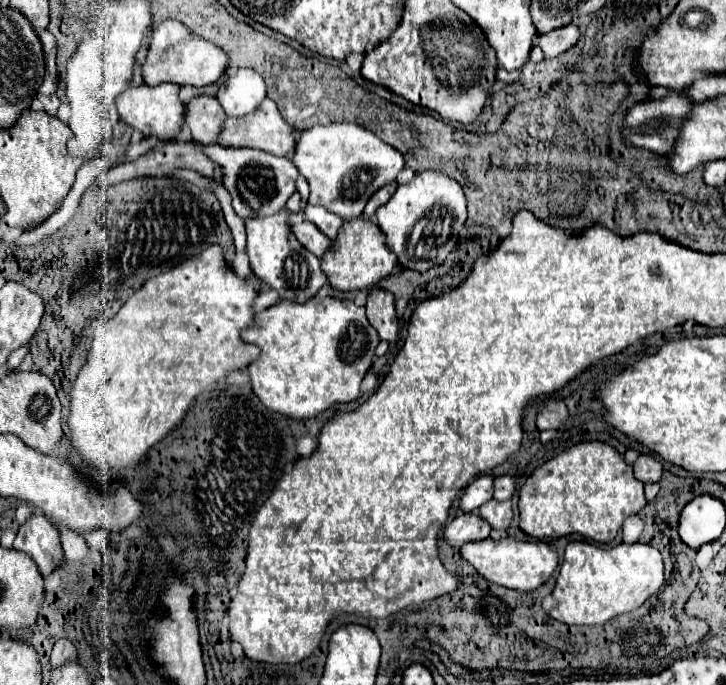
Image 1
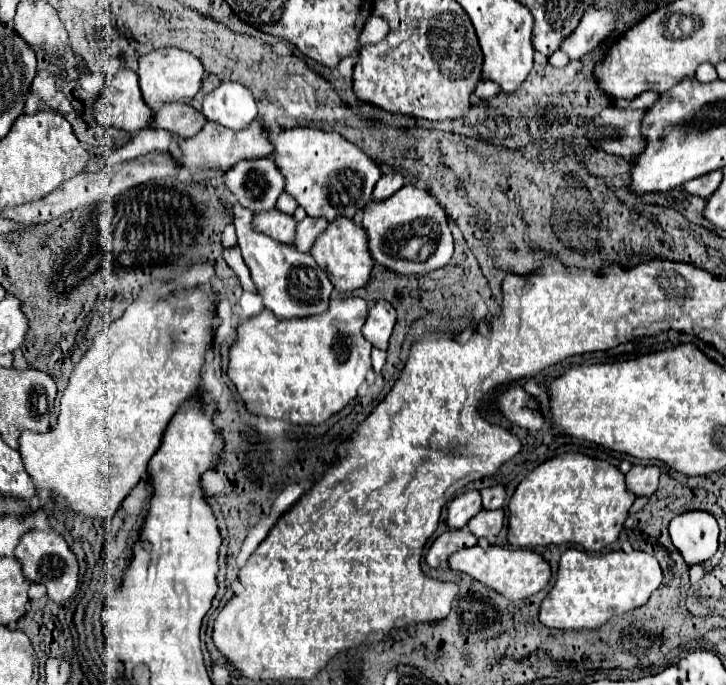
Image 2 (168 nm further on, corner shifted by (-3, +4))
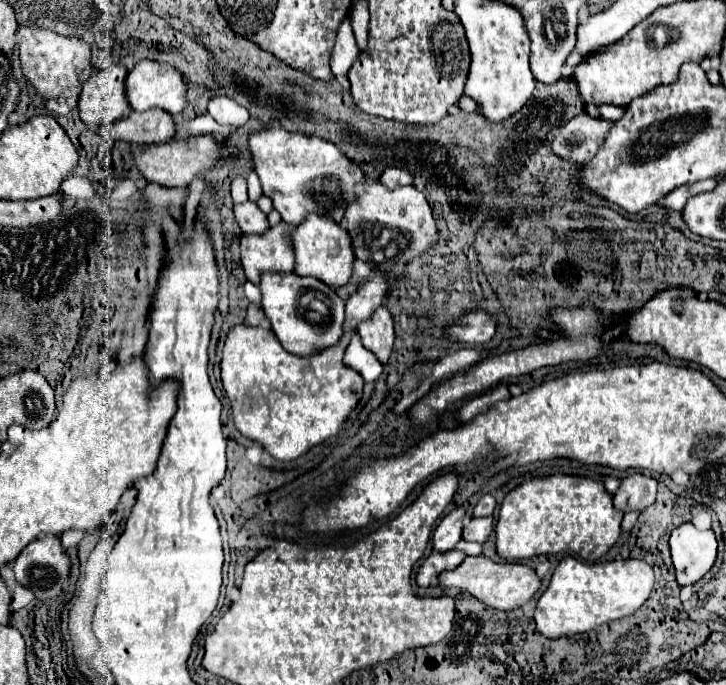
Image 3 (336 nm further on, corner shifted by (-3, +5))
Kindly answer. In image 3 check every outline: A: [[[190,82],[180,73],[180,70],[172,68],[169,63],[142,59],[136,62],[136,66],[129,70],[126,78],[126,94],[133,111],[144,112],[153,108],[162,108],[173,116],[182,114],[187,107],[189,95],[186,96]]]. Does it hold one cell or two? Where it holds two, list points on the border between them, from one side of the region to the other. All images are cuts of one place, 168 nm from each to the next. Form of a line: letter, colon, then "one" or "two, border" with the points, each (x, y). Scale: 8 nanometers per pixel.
A: one

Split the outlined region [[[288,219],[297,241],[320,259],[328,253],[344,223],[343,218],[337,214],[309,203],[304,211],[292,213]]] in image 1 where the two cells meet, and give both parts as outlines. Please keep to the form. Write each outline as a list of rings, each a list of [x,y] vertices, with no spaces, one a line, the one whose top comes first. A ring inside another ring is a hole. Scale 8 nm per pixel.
[[[309,203],[306,205],[304,214],[307,220],[317,226],[318,230],[321,230],[323,234],[334,241],[337,239],[339,230],[344,223],[343,218],[329,212],[326,208],[322,208],[322,206]]]
[[[304,211],[289,215],[289,225],[297,241],[301,242],[307,250],[311,251],[317,258],[323,259],[324,254],[328,253],[334,243],[332,238],[327,237],[317,226],[307,220]]]

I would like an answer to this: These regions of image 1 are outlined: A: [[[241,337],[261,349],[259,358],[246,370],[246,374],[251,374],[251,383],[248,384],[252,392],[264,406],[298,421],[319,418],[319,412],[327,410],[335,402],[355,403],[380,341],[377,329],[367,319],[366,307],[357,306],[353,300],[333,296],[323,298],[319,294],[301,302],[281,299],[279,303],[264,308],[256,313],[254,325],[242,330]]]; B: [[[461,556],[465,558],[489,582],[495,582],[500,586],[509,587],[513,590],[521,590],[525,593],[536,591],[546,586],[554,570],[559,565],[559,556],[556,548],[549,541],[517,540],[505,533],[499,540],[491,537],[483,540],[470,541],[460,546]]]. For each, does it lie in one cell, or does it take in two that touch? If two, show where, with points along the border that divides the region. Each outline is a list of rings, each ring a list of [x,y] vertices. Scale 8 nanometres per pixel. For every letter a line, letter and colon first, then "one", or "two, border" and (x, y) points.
A: one
B: one

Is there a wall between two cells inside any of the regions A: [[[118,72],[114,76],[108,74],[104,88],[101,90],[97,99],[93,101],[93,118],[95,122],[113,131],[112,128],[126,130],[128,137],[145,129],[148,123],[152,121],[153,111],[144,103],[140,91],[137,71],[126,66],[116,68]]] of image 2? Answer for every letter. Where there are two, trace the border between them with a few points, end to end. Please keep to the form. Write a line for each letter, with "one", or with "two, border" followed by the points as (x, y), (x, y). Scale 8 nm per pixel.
A: one

